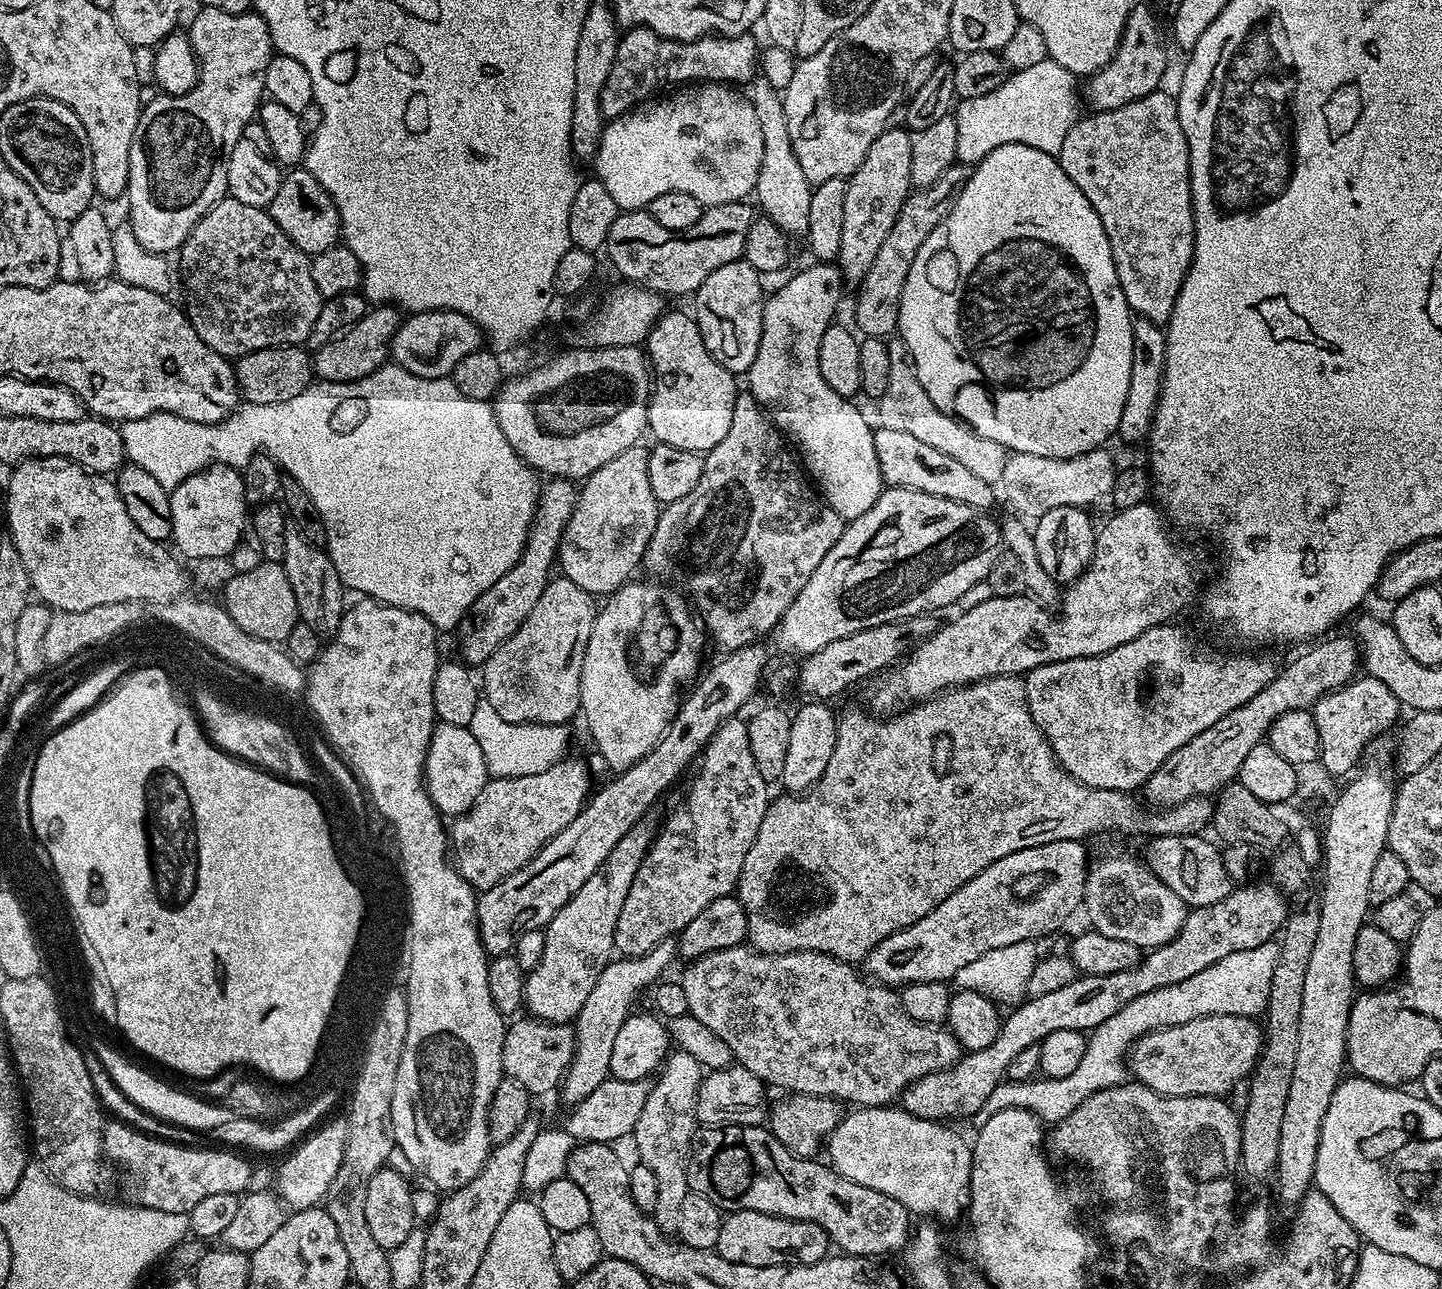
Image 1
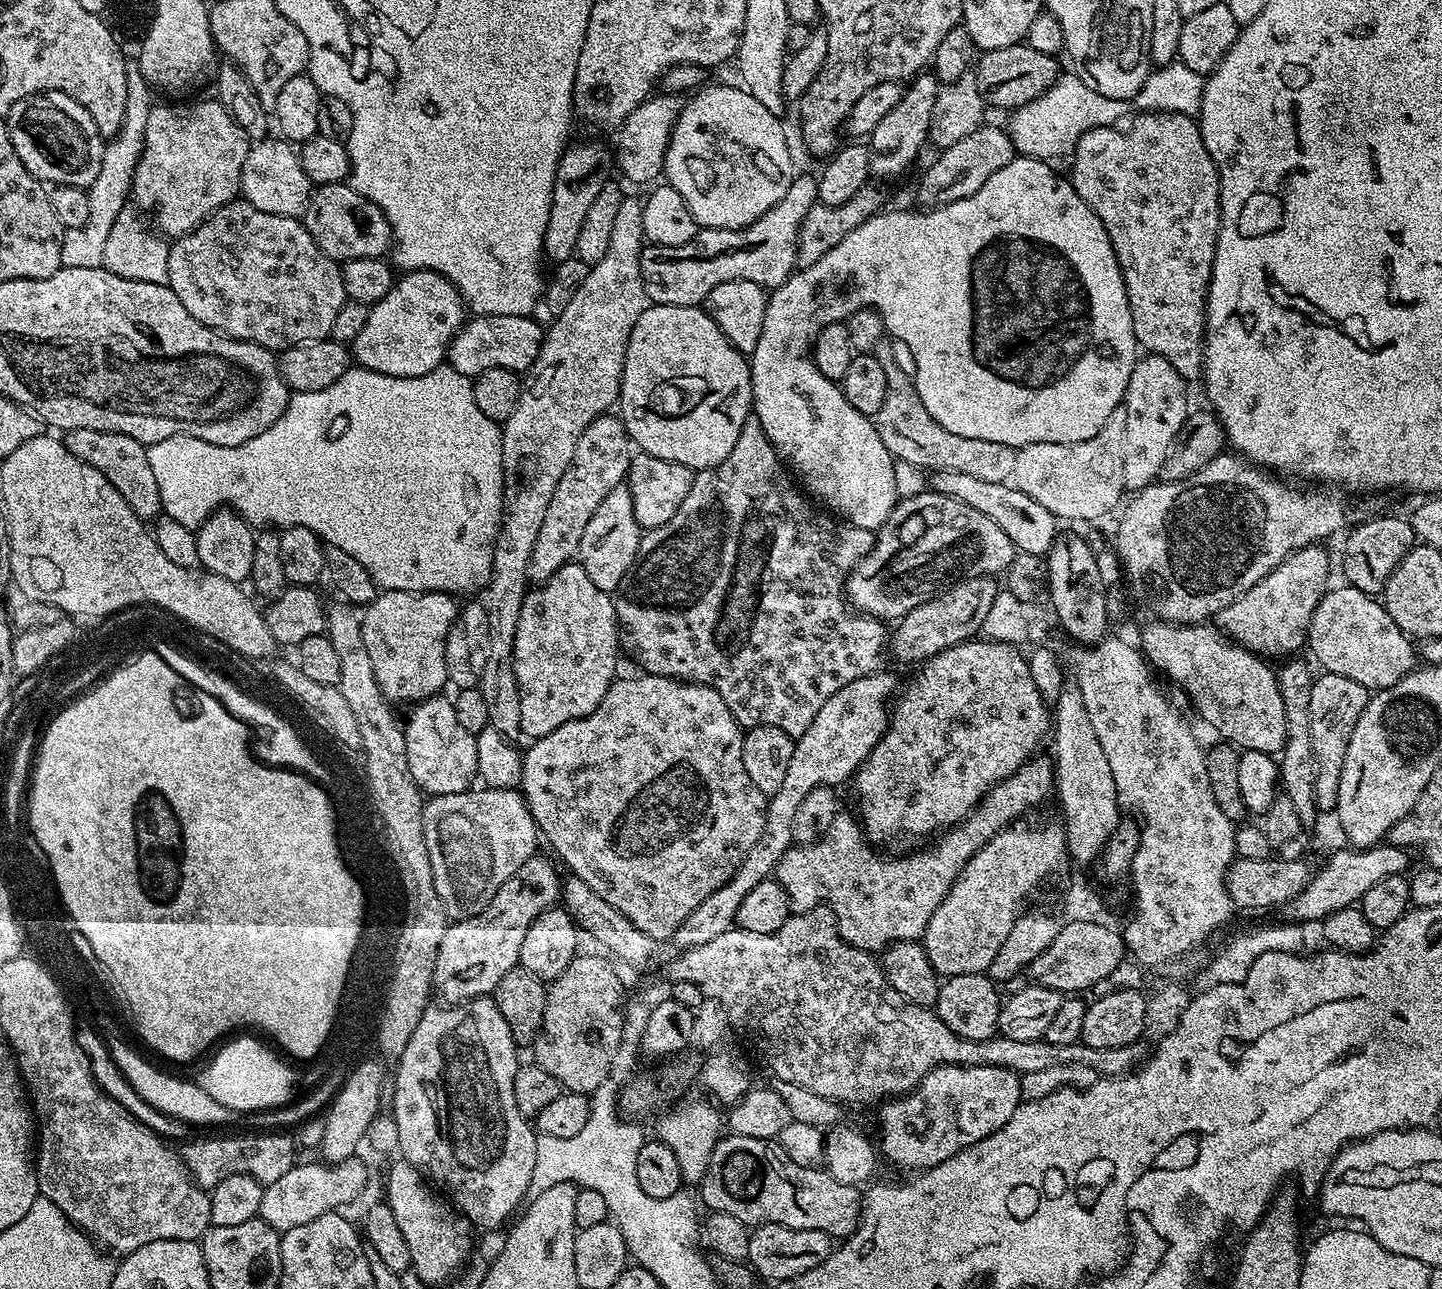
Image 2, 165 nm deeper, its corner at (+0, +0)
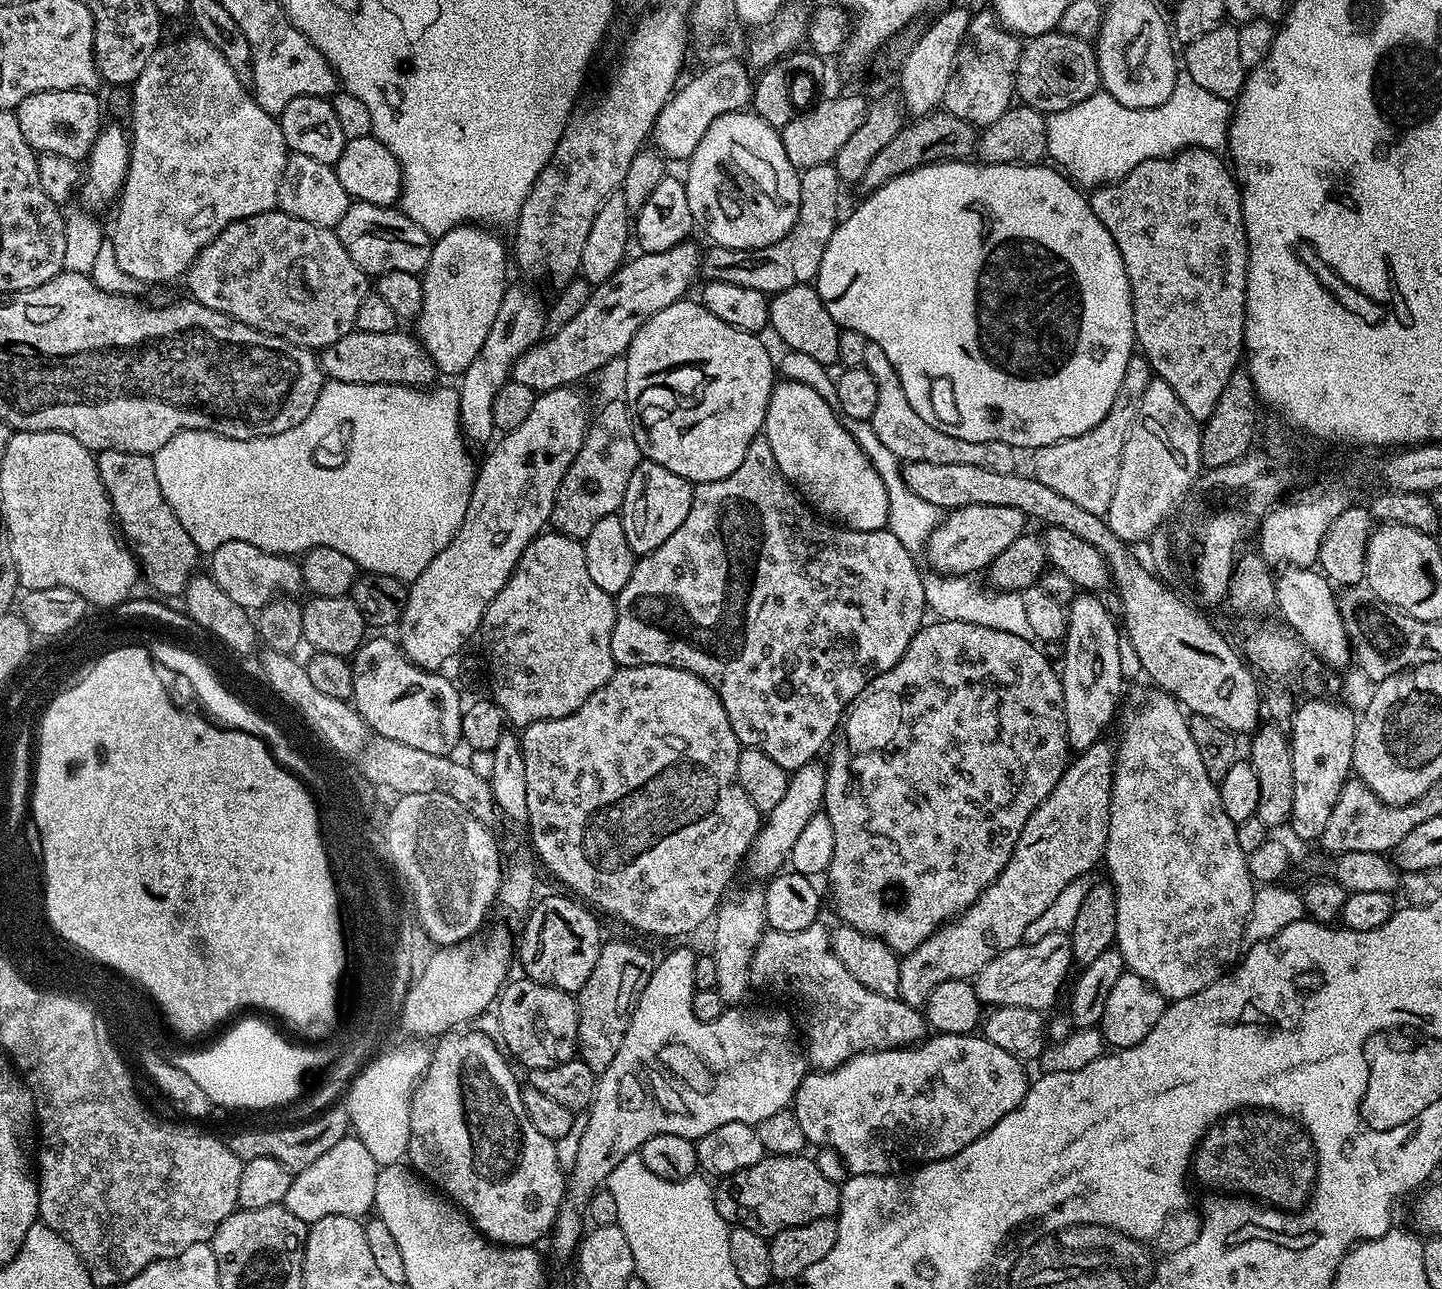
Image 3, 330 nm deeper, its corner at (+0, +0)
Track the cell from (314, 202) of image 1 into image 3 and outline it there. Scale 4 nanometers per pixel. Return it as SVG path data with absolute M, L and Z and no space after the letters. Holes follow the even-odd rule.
M356 200L349 203L346 214L342 214L334 231L342 246L346 246L346 254L350 254L356 265L372 278L390 270L406 270L420 274L430 262L433 237L428 236L426 230L418 226L418 222L410 222L405 212L396 206Z

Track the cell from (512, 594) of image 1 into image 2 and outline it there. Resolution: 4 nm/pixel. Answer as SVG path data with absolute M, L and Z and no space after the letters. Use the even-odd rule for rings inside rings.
M619 415L600 416L590 422L586 430L582 430L582 438L578 438L578 450L574 450L574 458L570 458L566 474L562 474L558 481L550 498L550 506L546 506L546 519L543 520L538 538L534 542L534 554L530 554L528 579L533 585L545 584L560 567L577 559L582 534L590 523L590 517L594 510L598 510L598 506L602 506L602 498L606 498L610 490L625 483L633 455L628 431Z

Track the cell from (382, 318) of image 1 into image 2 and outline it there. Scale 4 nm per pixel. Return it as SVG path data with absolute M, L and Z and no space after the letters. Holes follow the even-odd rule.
M418 268L415 270L408 270L403 273L404 276L395 281L390 290L390 294L386 294L386 298L382 298L382 302L371 305L368 310L368 317L366 318L366 326L362 326L362 331L358 333L358 338L354 338L350 345L350 351L352 353L353 361L359 367L370 370L371 372L377 372L378 374L386 374L387 376L397 376L398 378L410 378L415 380L417 378L428 378L431 377L431 372L435 370L436 367L441 363L445 363L446 357L448 355L448 348L452 345L453 338L456 337L457 332L464 327L466 323L466 305L464 300L460 297L460 291L456 289L455 286L451 284L450 281L445 278L442 274L437 272L431 272L425 268Z

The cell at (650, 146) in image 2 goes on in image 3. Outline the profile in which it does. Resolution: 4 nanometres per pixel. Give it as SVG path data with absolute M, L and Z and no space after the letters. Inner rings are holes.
M732 58L720 60L698 73L692 80L684 83L669 97L667 103L664 104L659 116L656 119L653 128L652 140L655 147L667 158L674 158L685 161L692 156L694 150L698 146L698 142L702 140L706 130L710 128L710 123L722 114L743 111L747 109L752 102L753 86L755 84L753 73L747 66L745 61L738 61Z

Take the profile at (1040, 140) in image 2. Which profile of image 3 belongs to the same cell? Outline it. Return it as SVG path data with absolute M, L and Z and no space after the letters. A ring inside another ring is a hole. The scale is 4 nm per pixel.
M1186 70L1177 75L1174 90L1162 106L1122 106L1110 93L1099 90L1085 101L1047 117L1047 155L1053 156L1081 189L1092 190L1121 180L1143 160L1175 156L1181 150L1219 153L1227 149L1228 122L1233 111L1229 101L1198 86Z

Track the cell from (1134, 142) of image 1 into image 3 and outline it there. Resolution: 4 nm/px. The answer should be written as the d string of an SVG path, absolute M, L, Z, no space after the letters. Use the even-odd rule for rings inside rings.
M1188 150L1175 156L1163 156L1157 160L1143 160L1130 174L1111 184L1097 187L1091 193L1090 203L1094 214L1098 214L1098 222L1110 230L1110 238L1118 246L1122 254L1122 262L1126 266L1126 274L1132 291L1132 317L1136 331L1136 344L1143 356L1148 359L1153 373L1174 394L1178 394L1178 402L1190 410L1190 414L1198 422L1203 422L1214 414L1214 406L1218 406L1218 398L1222 398L1222 390L1226 390L1226 382L1230 382L1233 372L1237 371L1244 350L1244 319L1248 316L1248 239L1244 229L1244 215L1240 201L1240 186L1230 171L1223 155L1203 150Z

